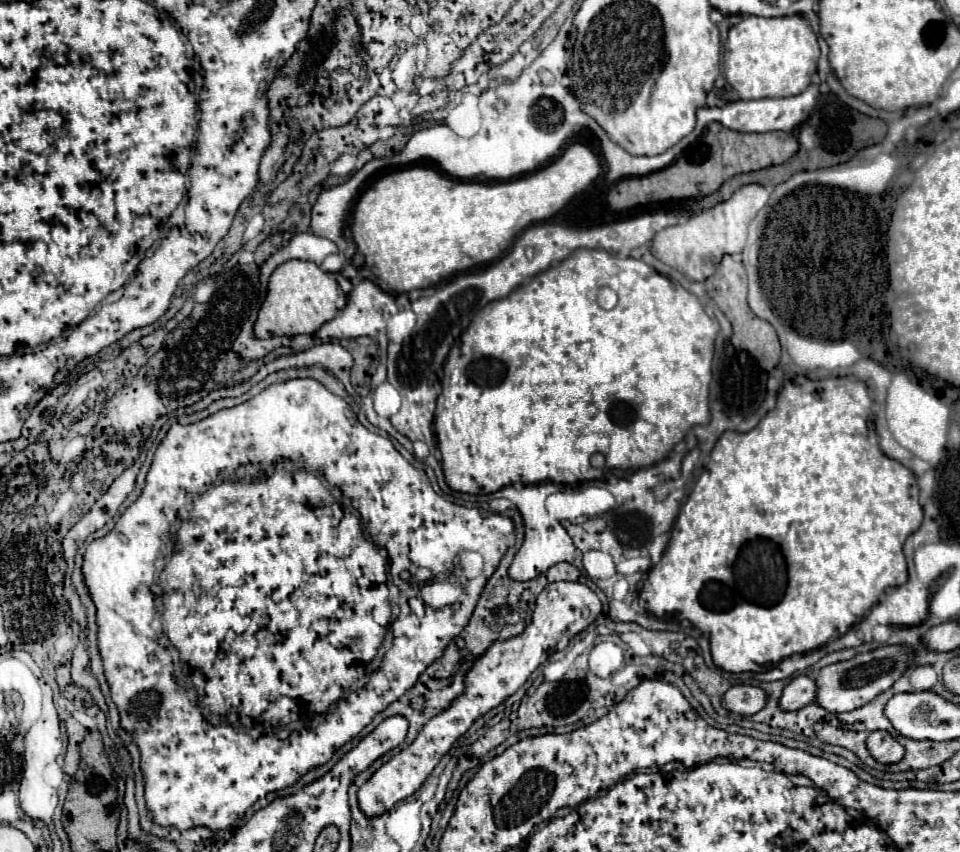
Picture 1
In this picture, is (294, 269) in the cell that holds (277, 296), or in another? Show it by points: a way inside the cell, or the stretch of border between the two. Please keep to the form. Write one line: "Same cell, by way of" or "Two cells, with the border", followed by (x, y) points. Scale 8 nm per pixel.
Same cell, by way of (285, 281)

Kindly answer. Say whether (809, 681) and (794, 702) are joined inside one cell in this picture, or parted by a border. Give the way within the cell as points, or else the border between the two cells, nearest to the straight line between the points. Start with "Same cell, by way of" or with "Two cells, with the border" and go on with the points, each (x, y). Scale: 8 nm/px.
Same cell, by way of (797, 692)

